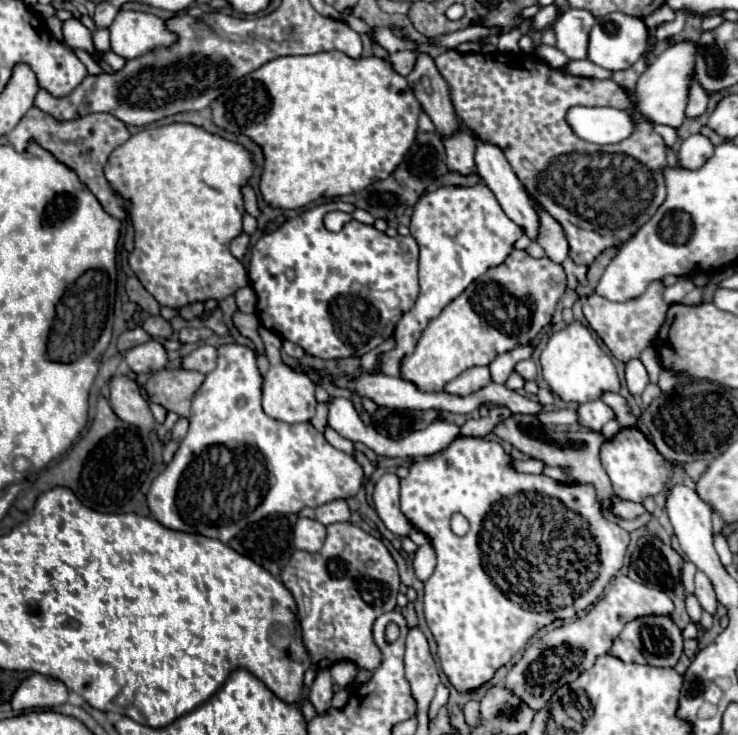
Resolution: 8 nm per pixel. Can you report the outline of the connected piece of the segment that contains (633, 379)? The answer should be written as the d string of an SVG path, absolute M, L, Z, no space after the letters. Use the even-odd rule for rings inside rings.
M640 359L626 363L626 383L628 383L628 389L632 395L640 395L644 391L644 387L648 385L648 373Z

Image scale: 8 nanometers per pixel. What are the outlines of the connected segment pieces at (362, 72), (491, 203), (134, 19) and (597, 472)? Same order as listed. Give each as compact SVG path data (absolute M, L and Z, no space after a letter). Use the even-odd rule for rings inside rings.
M324 51L324 53L314 53L314 55L304 55L304 57L278 57L268 61L266 65L262 65L260 69L252 71L250 75L238 79L232 83L232 87L218 97L212 103L212 115L214 115L214 123L226 131L232 133L244 133L250 139L254 139L266 155L266 163L264 163L264 171L262 171L262 181L260 181L260 191L264 201L270 207L280 207L280 209L300 209L320 197L332 199L332 197L342 197L342 195L350 195L350 193L358 193L362 189L366 189L370 183L378 181L378 179L386 179L392 175L392 171L402 163L406 151L410 149L410 145L414 143L416 131L418 131L418 115L420 115L422 107L418 103L418 99L414 97L414 91L410 89L406 78L399 75L384 61L378 57L368 57L368 59L352 59L340 51Z
M478 183L472 187L440 187L432 193L422 195L414 205L410 235L420 247L420 295L416 299L416 305L396 323L396 347L378 357L382 367L374 369L374 373L400 375L402 359L414 351L428 321L438 317L440 311L486 269L500 265L512 251L514 241L524 233L520 233L520 229L512 225L500 205L496 205L496 197L492 197L492 191L484 183Z
M120 11L110 25L110 51L124 59L140 57L140 53L146 53L154 47L168 47L172 41L176 41L176 35L168 33L164 19L146 11Z
M512 415L510 419L502 421L492 433L496 433L500 439L508 441L512 447L526 453L528 457L542 461L546 467L560 467L566 473L566 483L594 485L600 505L610 509L614 515L624 517L624 519L634 519L646 511L642 503L630 503L630 501L614 503L612 501L614 499L612 483L610 483L606 471L602 469L600 457L598 457L600 443L606 441L602 433L596 433L596 431L554 431L554 429L550 431L532 415Z

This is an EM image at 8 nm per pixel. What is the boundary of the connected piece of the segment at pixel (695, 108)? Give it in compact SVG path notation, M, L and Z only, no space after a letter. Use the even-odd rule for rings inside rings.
M692 81L690 85L690 99L688 99L688 107L686 107L686 117L698 117L696 113L706 113L708 107L708 95L704 93L704 89L700 89L698 81Z

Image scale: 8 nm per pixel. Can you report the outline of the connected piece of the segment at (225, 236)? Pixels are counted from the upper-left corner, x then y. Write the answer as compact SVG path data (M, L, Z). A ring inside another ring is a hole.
M192 123L143 128L112 151L104 175L122 197L132 201L130 217L134 225L134 251L128 261L140 283L160 305L180 309L190 303L206 303L208 299L220 303L248 285L248 273L244 265L232 257L230 241L242 233L242 187L248 185L252 173L254 159L244 145Z

